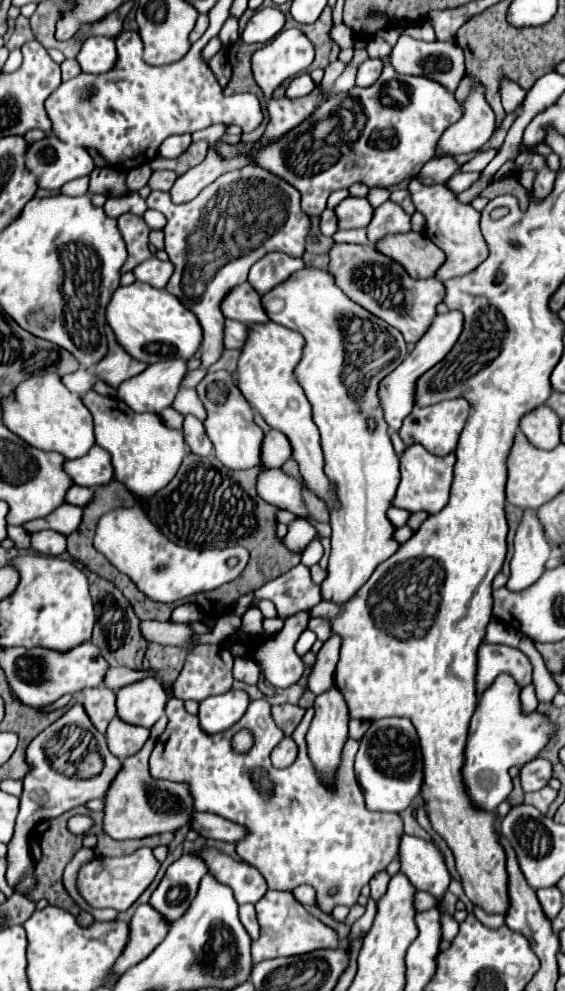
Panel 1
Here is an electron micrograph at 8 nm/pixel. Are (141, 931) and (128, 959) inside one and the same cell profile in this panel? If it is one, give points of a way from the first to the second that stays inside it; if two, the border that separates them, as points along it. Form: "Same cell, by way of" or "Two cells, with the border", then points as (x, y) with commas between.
Same cell, by way of (136, 945)

